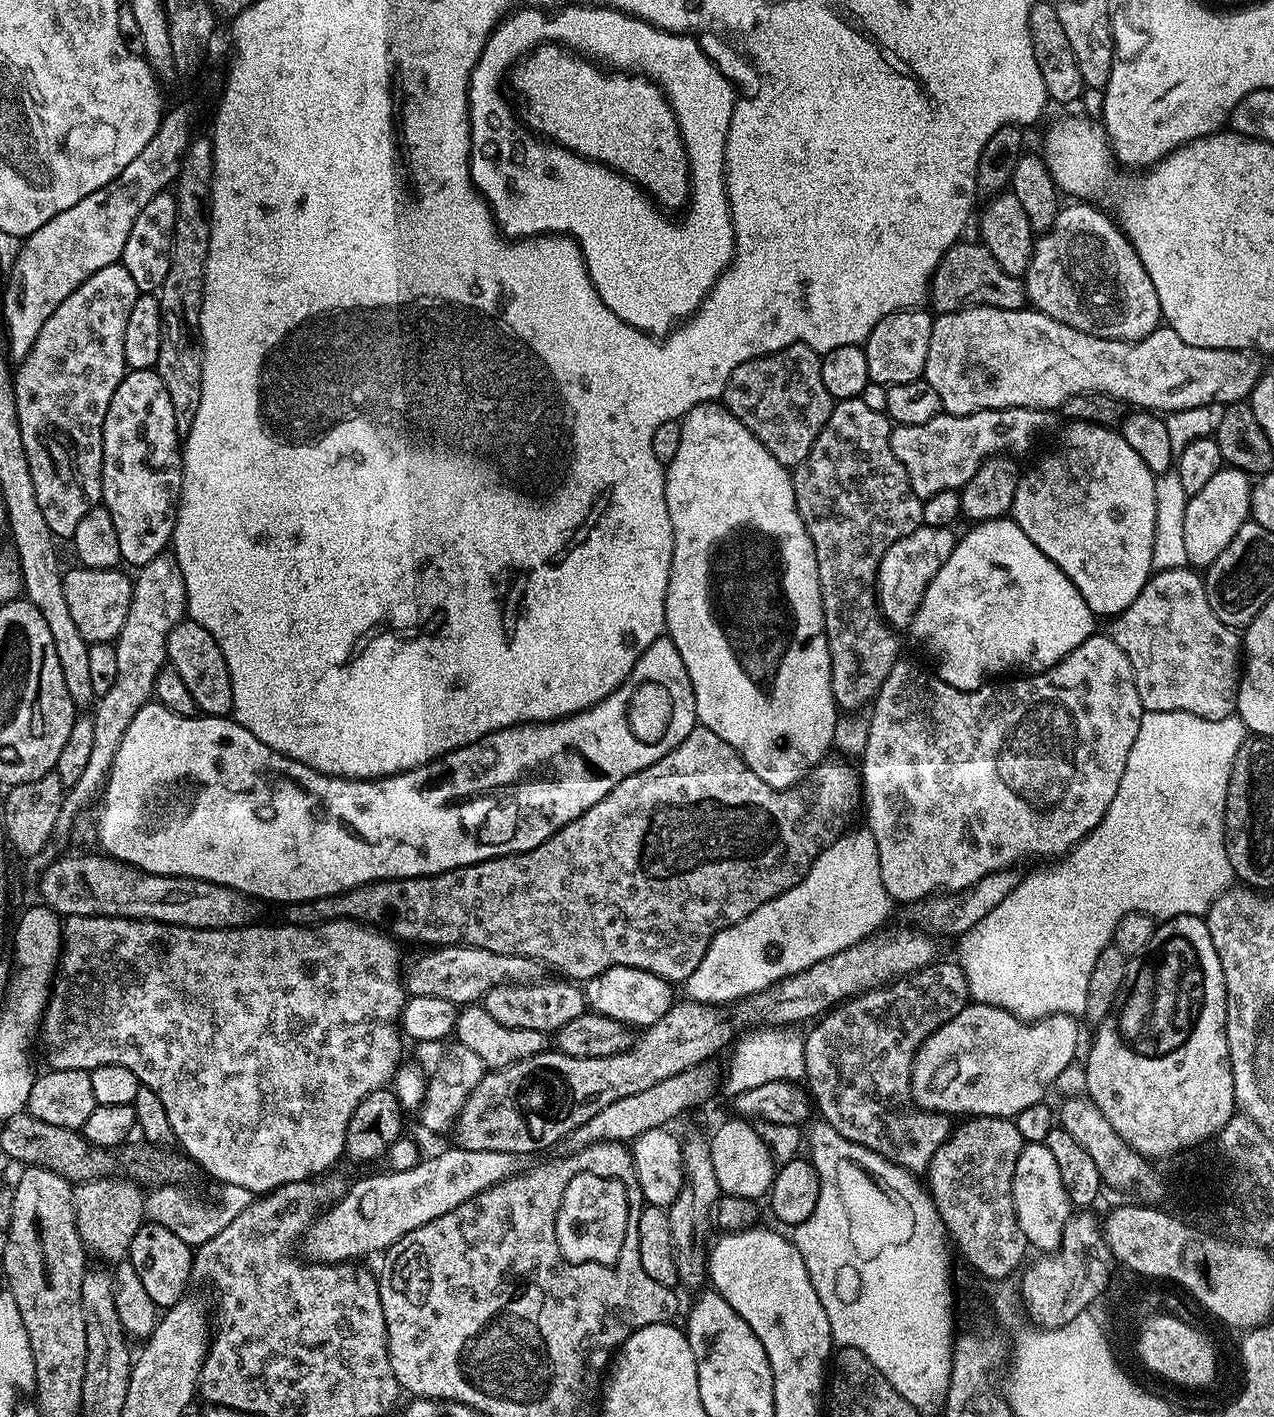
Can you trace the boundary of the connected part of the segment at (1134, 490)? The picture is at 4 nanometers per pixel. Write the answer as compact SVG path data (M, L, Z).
M1081 420L1069 423L1067 426L1069 428L1064 432L1064 441L1060 444L1060 452L1054 453L1053 456L1042 457L1025 476L1023 473L1017 479L1010 516L1018 526L1022 526L1022 530L1026 530L1026 538L1030 538L1030 542L1034 542L1034 546L1038 546L1038 550L1042 550L1042 554L1046 554L1046 558L1050 558L1050 562L1054 562L1058 566L1058 570L1062 570L1062 574L1066 574L1066 578L1070 578L1072 587L1078 590L1078 594L1082 594L1082 598L1086 598L1086 606L1090 606L1090 610L1097 618L1104 618L1104 616L1115 618L1126 610L1126 606L1130 606L1130 602L1134 602L1134 598L1138 598L1142 586L1146 586L1149 576L1154 571L1152 559L1154 558L1157 473L1152 472L1150 466L1146 466L1146 462L1142 462L1142 458L1138 458L1138 454L1130 446L1130 442L1126 442L1126 438L1120 435L1116 428L1103 428Z

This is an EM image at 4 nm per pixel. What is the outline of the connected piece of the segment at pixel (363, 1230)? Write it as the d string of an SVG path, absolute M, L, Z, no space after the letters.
M449 1146L445 1152L440 1152L429 1160L428 1157L421 1159L420 1163L410 1170L397 1172L388 1170L385 1171L385 1176L364 1176L356 1181L353 1179L346 1195L341 1200L335 1201L309 1227L302 1241L303 1255L312 1262L352 1262L355 1261L355 1256L368 1256L371 1252L380 1251L383 1253L391 1248L394 1242L410 1234L410 1230L418 1230L418 1226L426 1226L426 1222L434 1222L434 1218L442 1218L442 1214L490 1190L490 1186L509 1180L520 1172L528 1171L529 1167L530 1157L526 1154L495 1152L494 1150L466 1150Z

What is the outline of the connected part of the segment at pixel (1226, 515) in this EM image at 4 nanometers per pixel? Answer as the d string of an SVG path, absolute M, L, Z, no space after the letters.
M1221 466L1218 474L1206 482L1203 490L1198 494L1188 497L1186 506L1185 537L1186 558L1188 564L1196 570L1206 570L1230 546L1234 534L1243 524L1249 523L1252 511L1252 486L1253 481L1247 472L1237 468Z

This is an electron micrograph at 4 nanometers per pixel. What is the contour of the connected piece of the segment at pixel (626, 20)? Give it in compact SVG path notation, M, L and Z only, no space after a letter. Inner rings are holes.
M600 2L568 4L565 8L558 8L547 12L539 6L517 7L511 14L505 15L490 34L468 79L468 125L472 143L468 173L472 176L472 185L488 203L496 226L505 237L531 238L549 234L572 237L584 254L584 265L594 290L598 290L598 298L602 298L602 302L606 302L606 306L610 306L622 322L647 336L663 338L696 315L700 303L708 297L736 255L732 211L724 185L724 155L726 134L730 130L730 118L738 92L732 81L720 73L719 66L704 53L701 41L695 35L655 28L631 12L605 8ZM541 42L562 44L612 70L643 74L664 89L688 155L690 195L683 213L684 220L664 220L665 213L640 185L597 160L588 160L561 144L541 138L521 123L517 113L516 116L512 113L504 97L506 77L516 61L535 50Z

